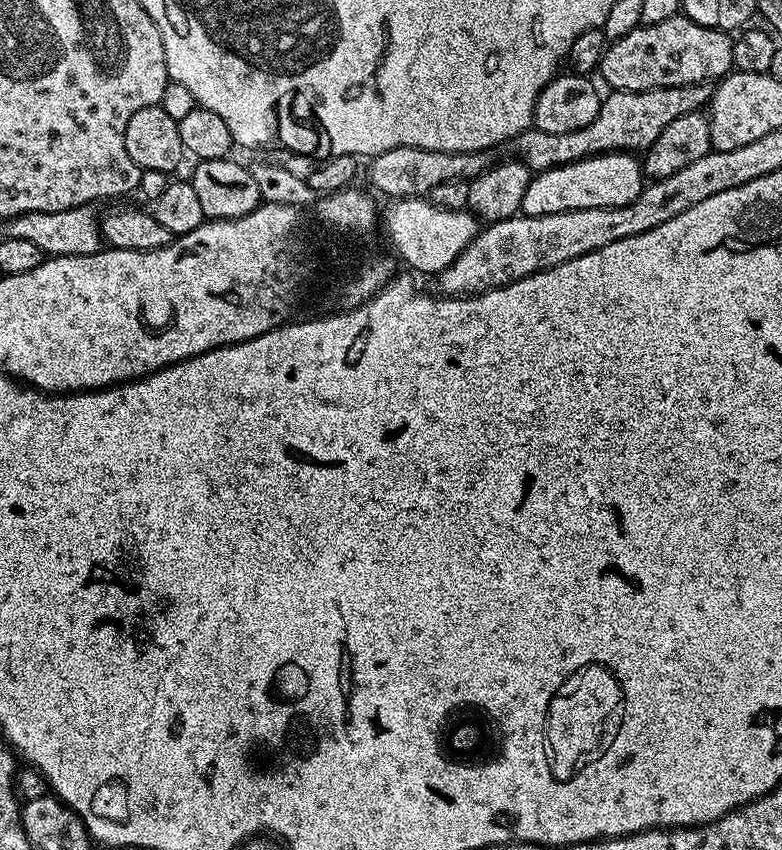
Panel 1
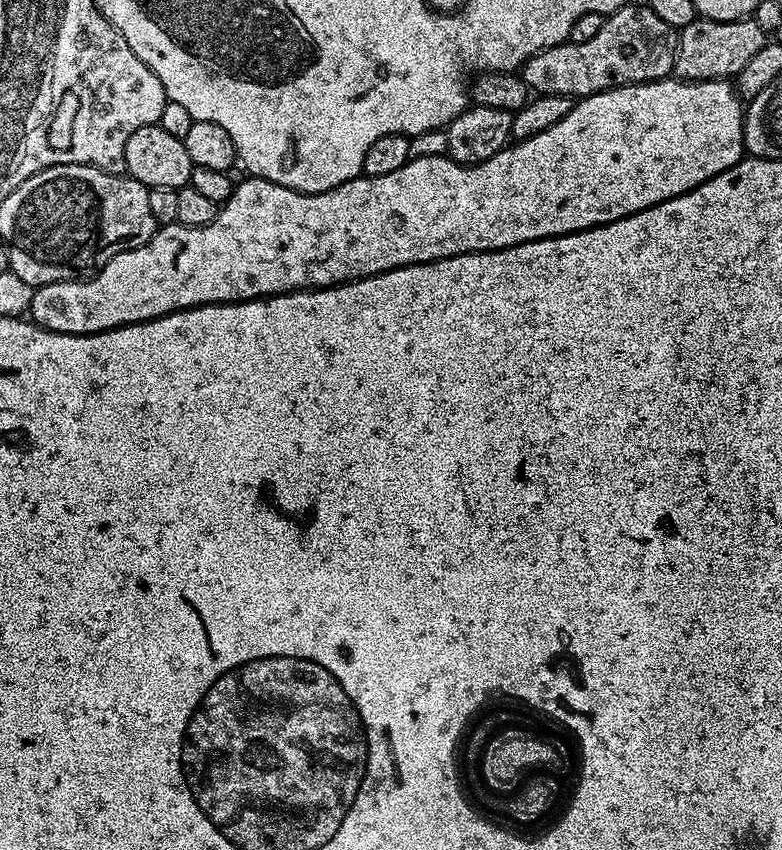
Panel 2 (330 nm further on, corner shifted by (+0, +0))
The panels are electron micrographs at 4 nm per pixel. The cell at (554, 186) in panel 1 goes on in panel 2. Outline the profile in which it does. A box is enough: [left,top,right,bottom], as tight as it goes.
[30,78,745,336]

